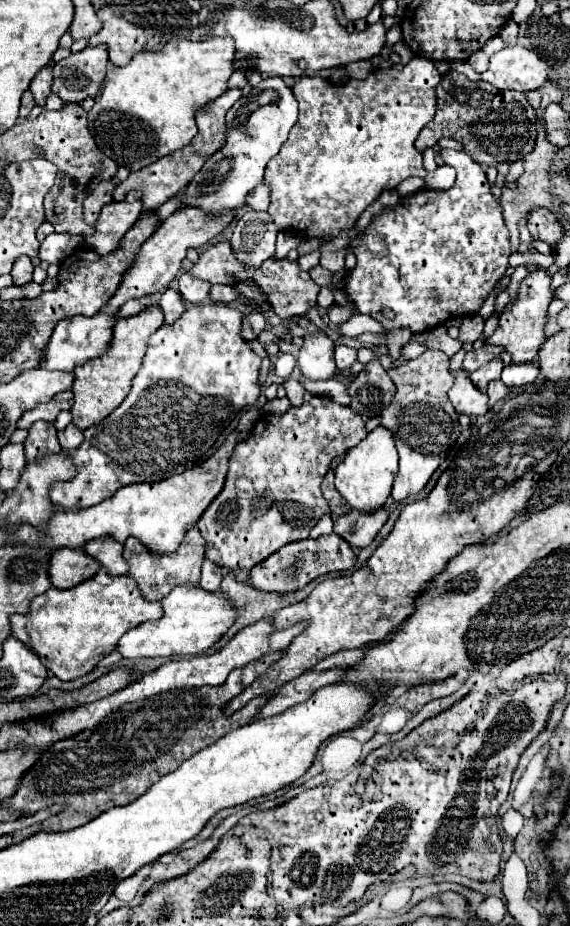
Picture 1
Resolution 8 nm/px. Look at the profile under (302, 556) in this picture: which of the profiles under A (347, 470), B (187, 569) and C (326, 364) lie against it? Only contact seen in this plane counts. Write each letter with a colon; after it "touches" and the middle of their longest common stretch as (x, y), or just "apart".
A: apart
B: apart
C: apart

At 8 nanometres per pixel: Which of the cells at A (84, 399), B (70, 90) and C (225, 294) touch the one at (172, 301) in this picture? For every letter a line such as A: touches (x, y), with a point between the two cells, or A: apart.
A: touches (162, 313)
B: apart
C: apart

